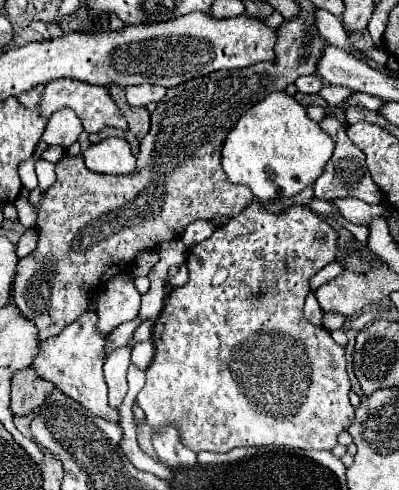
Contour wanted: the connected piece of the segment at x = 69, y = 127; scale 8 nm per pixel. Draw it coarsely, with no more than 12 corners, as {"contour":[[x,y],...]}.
{"contour":[[59,110],[47,122],[43,140],[69,148],[83,132],[73,110]]}

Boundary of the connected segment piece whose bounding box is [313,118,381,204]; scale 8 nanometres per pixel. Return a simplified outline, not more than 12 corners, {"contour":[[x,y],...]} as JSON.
{"contour":[[335,118],[321,128],[335,150],[313,184],[315,198],[379,204],[365,154]]}

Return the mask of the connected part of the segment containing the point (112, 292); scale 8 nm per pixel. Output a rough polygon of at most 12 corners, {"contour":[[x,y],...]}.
{"contour":[[131,274],[107,280],[97,302],[97,330],[113,332],[139,316]]}

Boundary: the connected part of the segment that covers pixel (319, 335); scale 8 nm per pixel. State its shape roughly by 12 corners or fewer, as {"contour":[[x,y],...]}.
{"contour":[[259,200],[187,250],[137,396],[195,452],[333,450],[303,316],[337,232]]}

